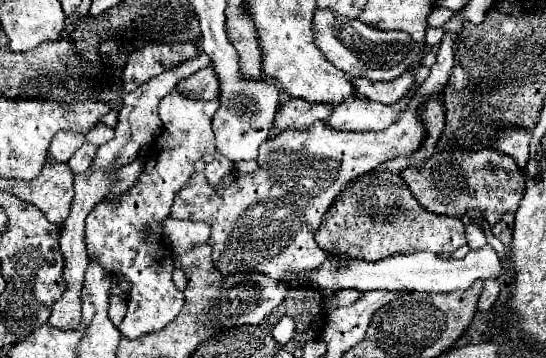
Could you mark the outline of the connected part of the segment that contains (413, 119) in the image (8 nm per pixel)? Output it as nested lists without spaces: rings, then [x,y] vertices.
[[[445,32],[441,46],[437,50],[437,64],[431,68],[429,78],[421,84],[409,108],[401,112],[397,122],[393,122],[389,128],[381,132],[337,132],[327,124],[317,122],[305,130],[293,130],[293,128],[281,130],[275,138],[269,138],[265,140],[265,144],[261,144],[259,158],[257,158],[259,168],[255,172],[245,176],[235,176],[235,172],[231,172],[221,180],[219,186],[211,186],[205,176],[193,176],[193,180],[189,180],[185,190],[177,194],[177,200],[173,200],[173,208],[169,216],[177,220],[207,222],[211,226],[211,236],[207,244],[213,248],[213,266],[223,276],[231,276],[237,272],[261,272],[273,280],[279,280],[287,270],[303,272],[307,268],[313,270],[321,266],[327,254],[317,246],[313,236],[323,220],[323,214],[329,210],[333,198],[359,174],[369,172],[375,166],[395,156],[409,156],[421,146],[425,138],[425,126],[421,124],[421,118],[417,116],[417,112],[425,96],[433,96],[441,92],[443,86],[447,84],[453,68],[455,38],[457,38],[455,32]]]

